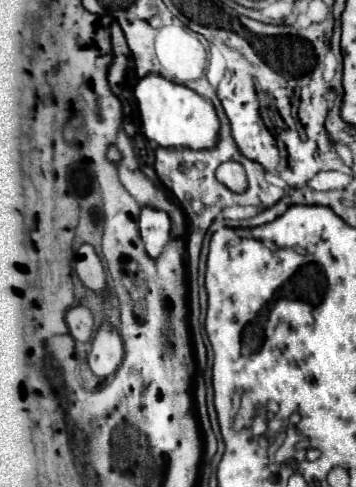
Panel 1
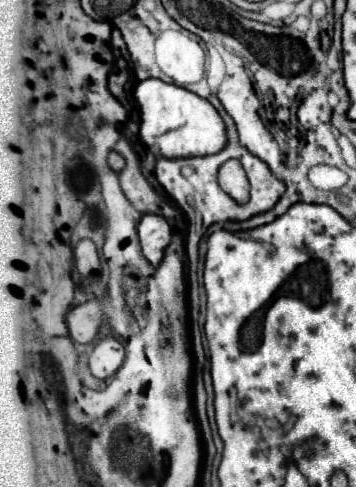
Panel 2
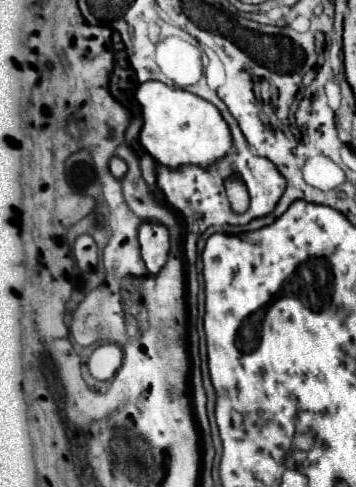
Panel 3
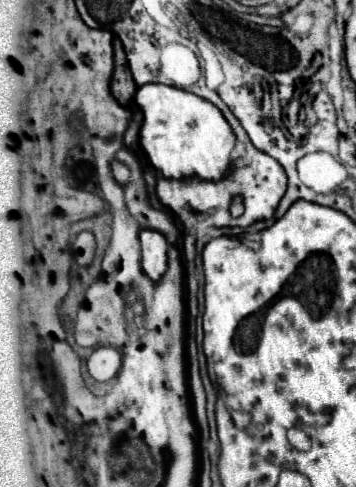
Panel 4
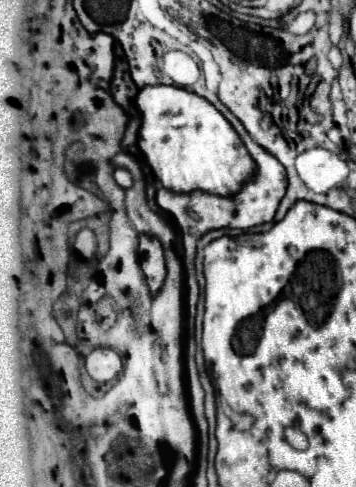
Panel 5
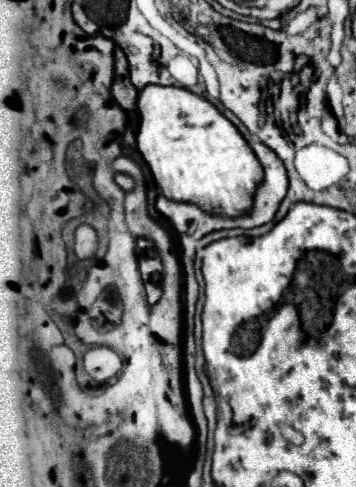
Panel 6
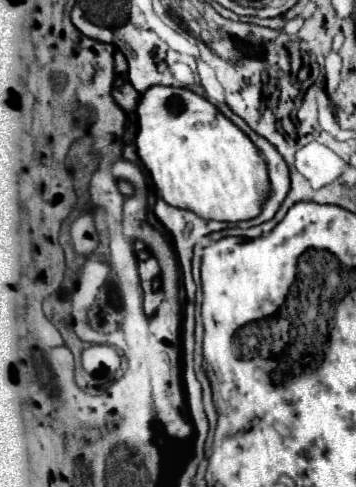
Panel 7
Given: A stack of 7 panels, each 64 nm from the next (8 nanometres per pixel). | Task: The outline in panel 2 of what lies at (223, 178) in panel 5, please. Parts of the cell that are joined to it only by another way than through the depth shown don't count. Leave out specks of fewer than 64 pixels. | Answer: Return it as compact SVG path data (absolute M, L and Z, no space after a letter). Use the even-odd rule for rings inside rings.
M156 78L140 82L134 94L140 104L140 116L142 116L140 138L148 148L156 150L158 156L168 160L202 158L224 150L228 142L224 120L220 120L220 114L208 100L200 98L198 94L186 88L166 84Z

